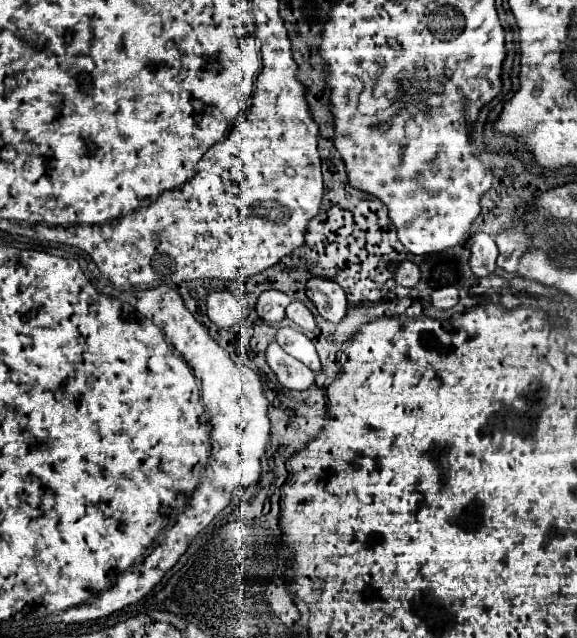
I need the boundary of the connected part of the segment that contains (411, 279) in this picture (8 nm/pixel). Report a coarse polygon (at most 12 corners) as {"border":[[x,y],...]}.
{"border":[[402,261],[394,279],[402,287],[420,281],[420,269],[412,261]]}

